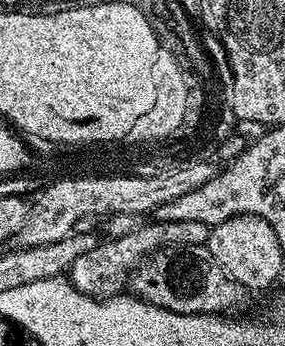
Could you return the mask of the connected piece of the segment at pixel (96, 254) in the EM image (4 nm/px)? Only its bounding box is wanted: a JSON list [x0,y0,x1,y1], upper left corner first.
[69,221,210,297]

